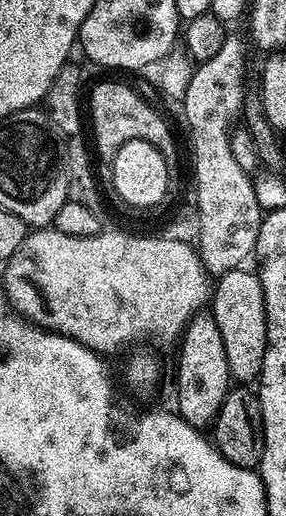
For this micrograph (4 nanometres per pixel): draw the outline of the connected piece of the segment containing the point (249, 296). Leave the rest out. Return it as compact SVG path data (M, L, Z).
M247 269L230 270L219 276L212 285L212 314L224 341L231 378L238 383L253 382L262 373L268 335L262 278L257 272L250 270L249 273Z

